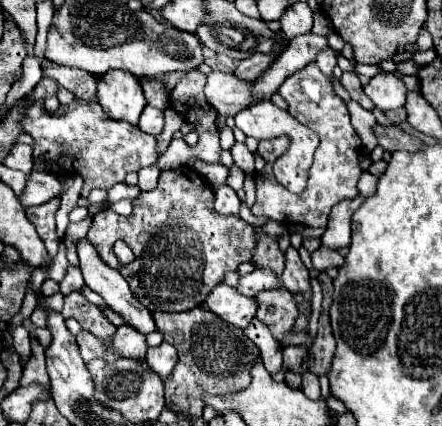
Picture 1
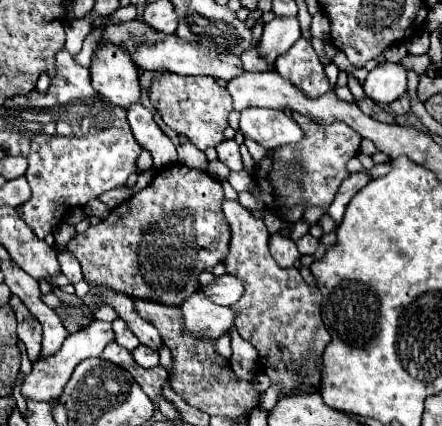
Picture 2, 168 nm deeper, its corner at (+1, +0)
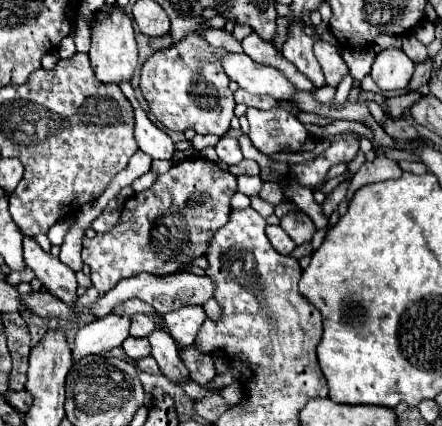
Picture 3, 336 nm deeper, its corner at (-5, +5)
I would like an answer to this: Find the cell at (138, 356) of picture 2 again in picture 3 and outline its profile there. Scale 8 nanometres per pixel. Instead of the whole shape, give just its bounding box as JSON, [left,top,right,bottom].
[123,336,151,360]

